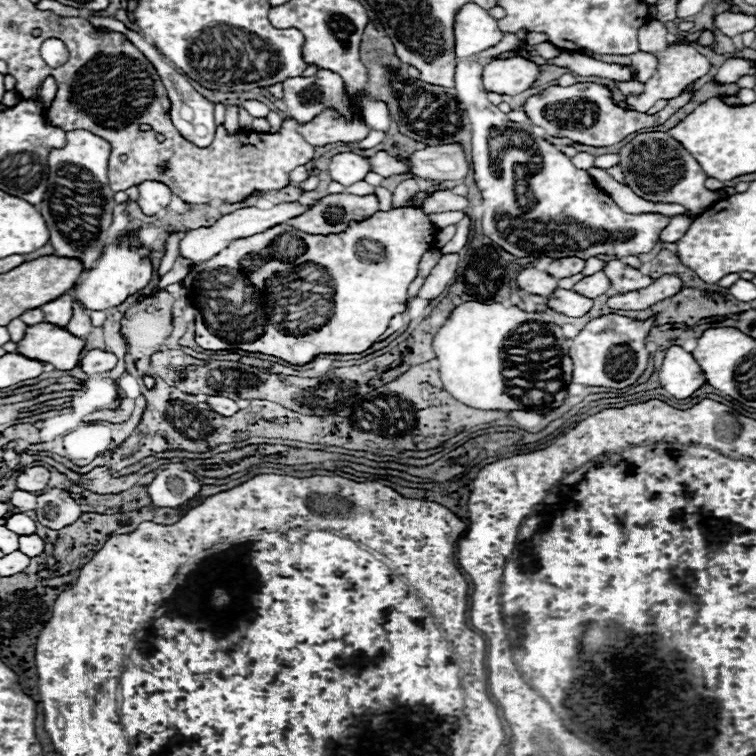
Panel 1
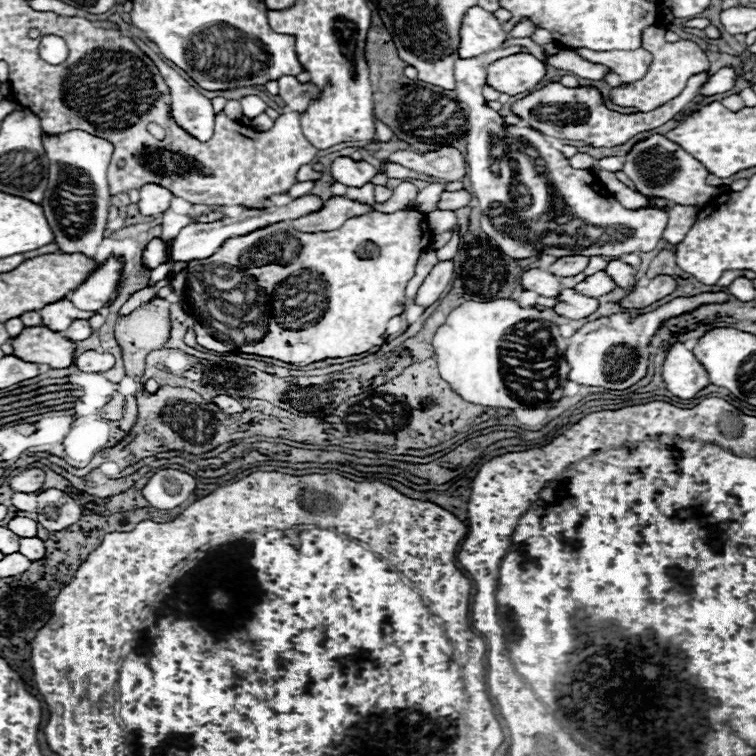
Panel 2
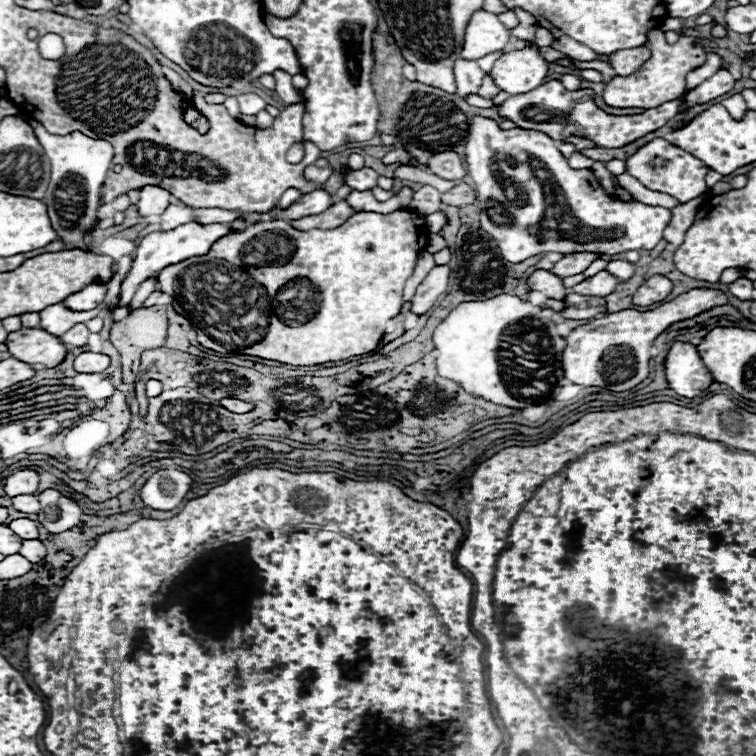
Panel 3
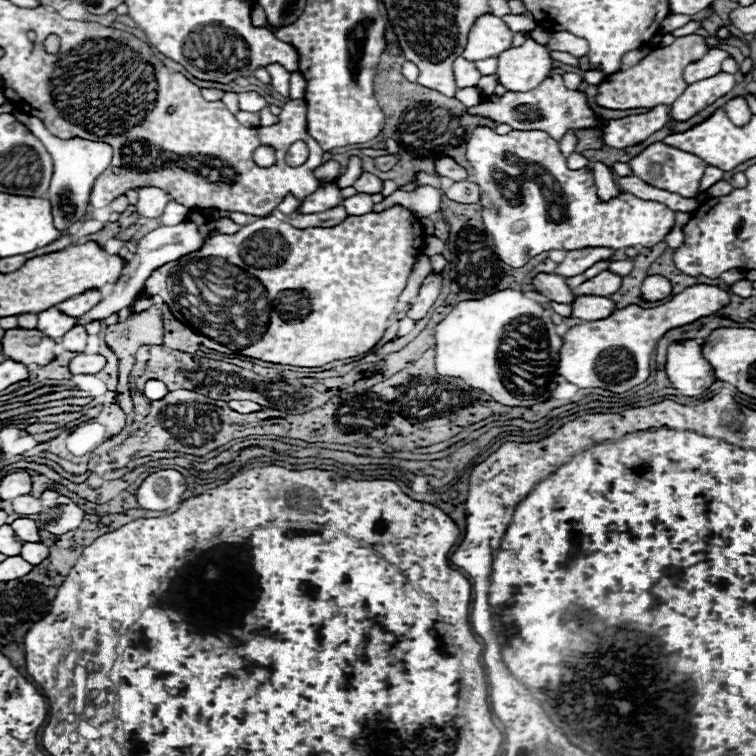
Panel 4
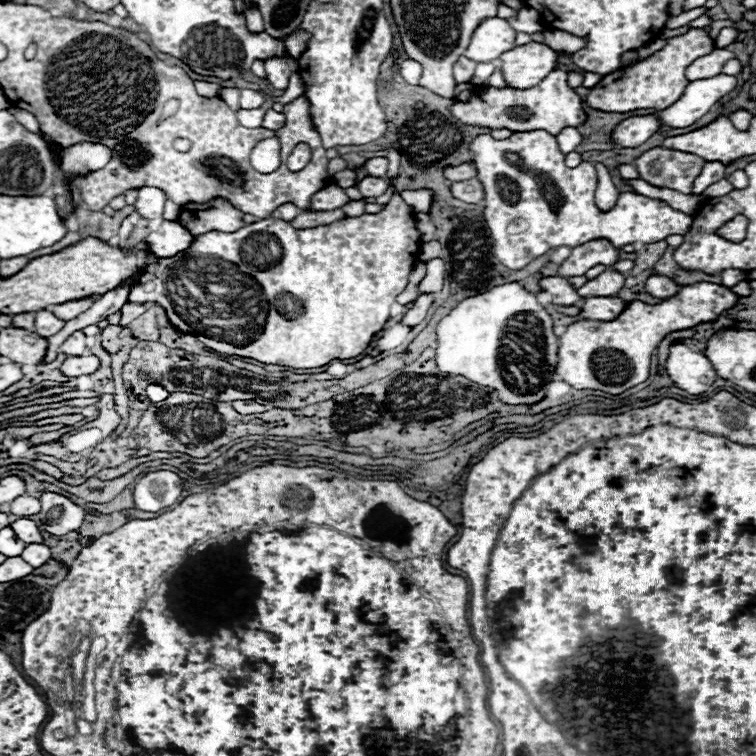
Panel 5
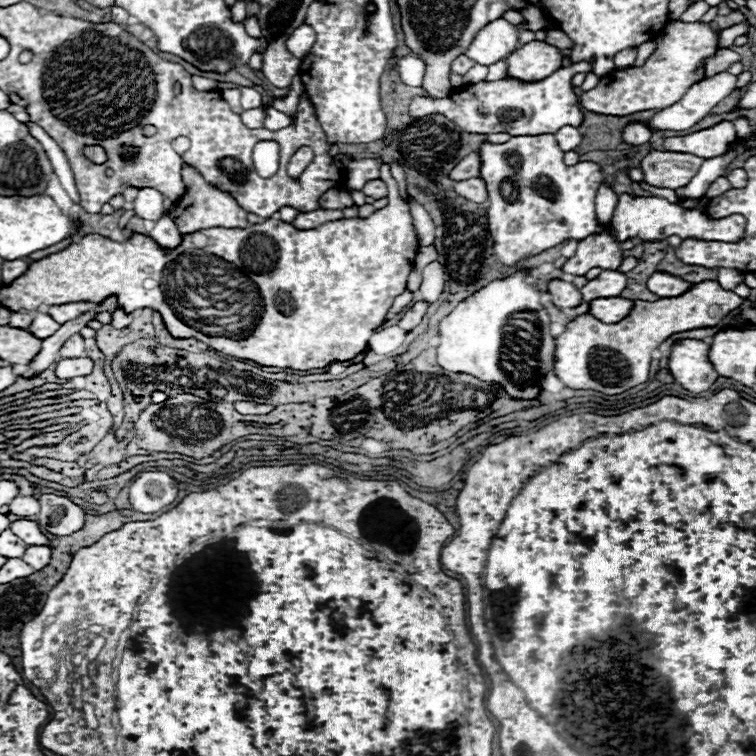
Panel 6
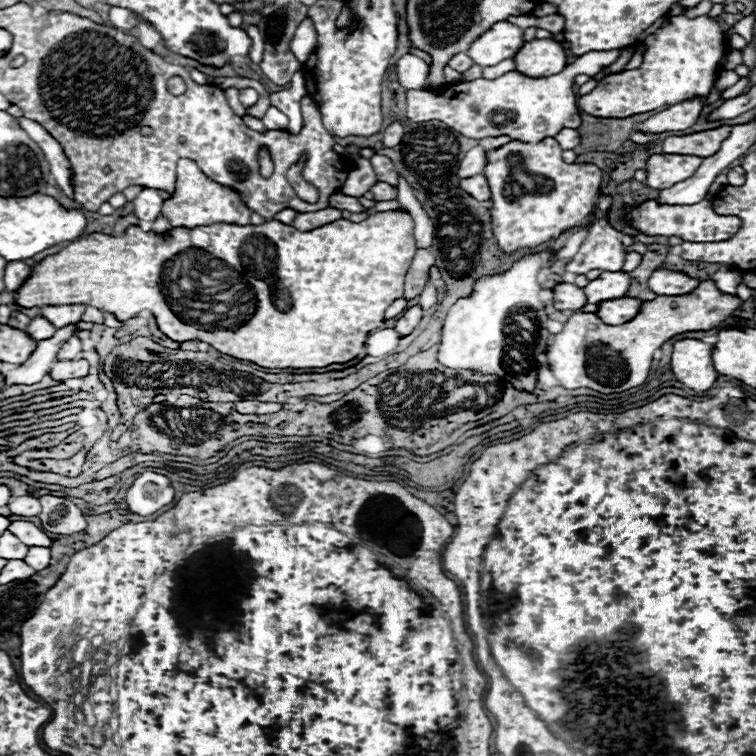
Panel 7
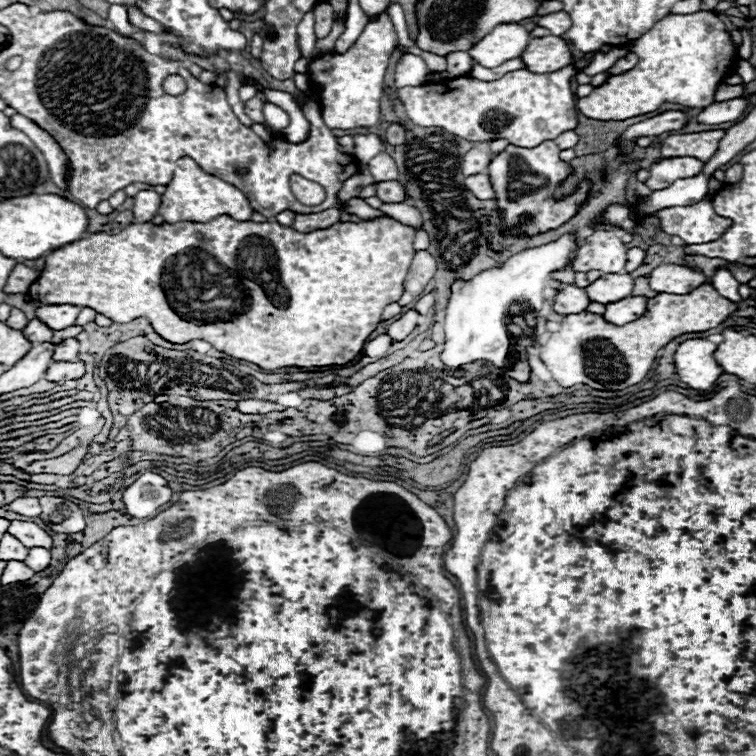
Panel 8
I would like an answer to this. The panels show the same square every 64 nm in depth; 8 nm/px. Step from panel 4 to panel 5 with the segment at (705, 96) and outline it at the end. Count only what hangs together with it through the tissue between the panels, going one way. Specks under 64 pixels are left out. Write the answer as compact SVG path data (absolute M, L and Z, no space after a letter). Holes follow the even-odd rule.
M720 74L704 80L694 80L684 90L684 96L676 100L670 108L662 110L660 122L670 128L686 128L702 118L720 98L730 94L738 86L736 76Z

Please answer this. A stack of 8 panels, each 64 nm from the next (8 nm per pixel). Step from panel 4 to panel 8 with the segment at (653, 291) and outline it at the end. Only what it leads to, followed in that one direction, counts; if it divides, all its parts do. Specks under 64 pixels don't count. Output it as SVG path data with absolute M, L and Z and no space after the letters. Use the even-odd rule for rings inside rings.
M660 264L650 274L650 288L654 292L688 294L704 282L708 282L708 278L702 270L694 270L682 264Z

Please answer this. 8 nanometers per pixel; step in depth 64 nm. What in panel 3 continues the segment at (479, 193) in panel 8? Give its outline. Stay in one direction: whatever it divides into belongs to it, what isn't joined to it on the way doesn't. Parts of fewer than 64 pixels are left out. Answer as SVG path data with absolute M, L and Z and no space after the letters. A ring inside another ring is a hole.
M456 184L452 190L444 192L442 202L448 206L468 206L476 202L476 192L468 184Z

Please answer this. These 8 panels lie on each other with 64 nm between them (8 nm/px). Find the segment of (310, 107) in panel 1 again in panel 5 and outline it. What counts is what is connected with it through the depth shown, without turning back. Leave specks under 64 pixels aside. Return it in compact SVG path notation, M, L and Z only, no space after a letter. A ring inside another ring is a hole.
M272 56L272 58L264 60L264 68L266 68L266 78L268 78L268 82L270 82L276 90L286 90L290 76L292 76L294 72L298 72L298 60L292 58L292 56L286 56L286 58Z

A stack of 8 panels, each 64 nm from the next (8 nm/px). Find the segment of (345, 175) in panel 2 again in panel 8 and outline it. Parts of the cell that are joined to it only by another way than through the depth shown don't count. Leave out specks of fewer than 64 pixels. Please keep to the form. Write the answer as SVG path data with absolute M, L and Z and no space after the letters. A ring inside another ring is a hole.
M388 180L388 182L380 182L376 184L376 196L382 202L404 202L406 200L406 192L404 186L398 180Z

